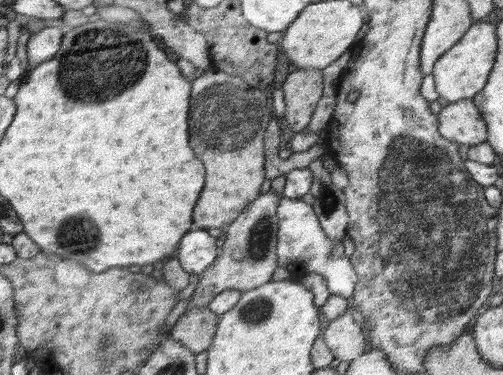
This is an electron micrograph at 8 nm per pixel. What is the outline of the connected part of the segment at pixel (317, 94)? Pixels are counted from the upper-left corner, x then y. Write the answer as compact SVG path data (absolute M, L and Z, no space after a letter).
M299 69L281 80L279 85L284 92L286 111L285 120L293 132L301 132L308 128L312 120L313 110L323 94L322 69Z

